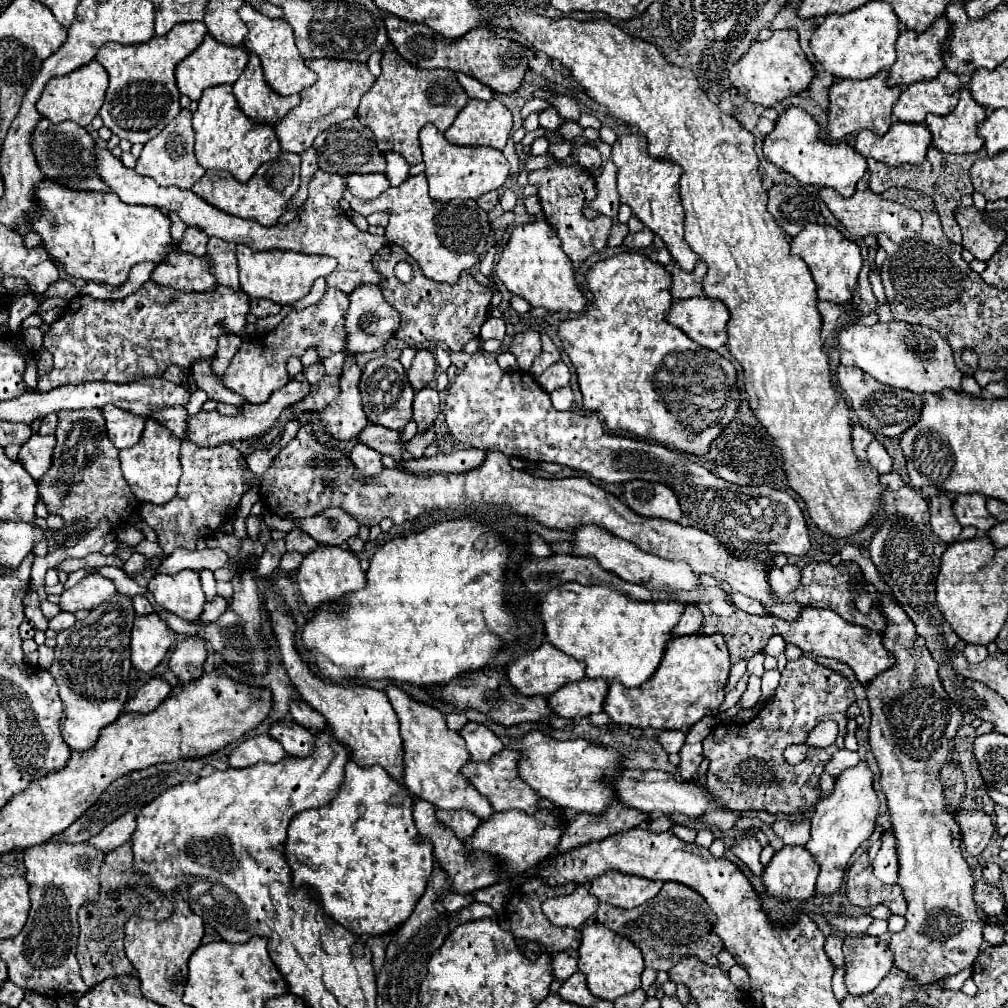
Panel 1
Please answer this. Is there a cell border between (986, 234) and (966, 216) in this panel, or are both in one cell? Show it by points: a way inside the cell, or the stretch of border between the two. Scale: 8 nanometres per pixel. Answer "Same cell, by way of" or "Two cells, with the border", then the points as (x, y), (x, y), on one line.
Same cell, by way of (978, 226)

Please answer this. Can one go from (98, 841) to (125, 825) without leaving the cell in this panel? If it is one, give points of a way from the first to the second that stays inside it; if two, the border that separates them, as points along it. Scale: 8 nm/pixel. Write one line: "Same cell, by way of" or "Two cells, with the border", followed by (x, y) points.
Same cell, by way of (109, 839)

